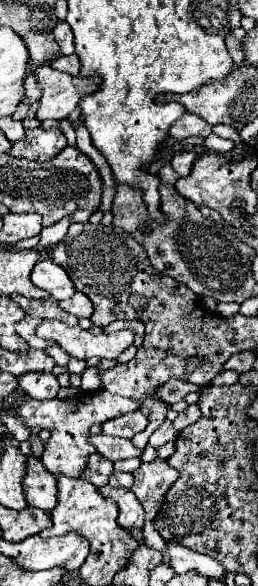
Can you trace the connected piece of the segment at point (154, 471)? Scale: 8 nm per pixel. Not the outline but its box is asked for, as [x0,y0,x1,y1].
[131,458,179,554]

